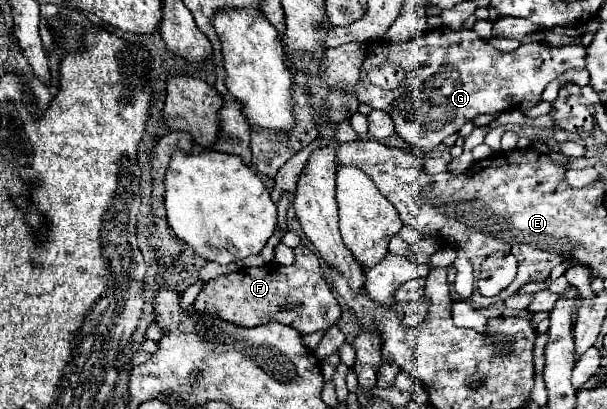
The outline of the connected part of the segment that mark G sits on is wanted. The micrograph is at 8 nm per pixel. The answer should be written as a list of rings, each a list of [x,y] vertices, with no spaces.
[[[385,40],[369,42],[363,64],[391,62],[405,68],[405,86],[395,90],[381,90],[369,82],[365,74],[353,88],[361,104],[387,112],[395,122],[395,132],[409,144],[419,148],[433,148],[445,136],[459,132],[459,128],[477,114],[511,110],[523,100],[539,98],[545,86],[569,68],[585,68],[585,46],[547,46],[545,42],[527,42],[513,52],[495,50],[487,40],[459,42],[447,48],[421,50],[403,44],[389,44]]]

